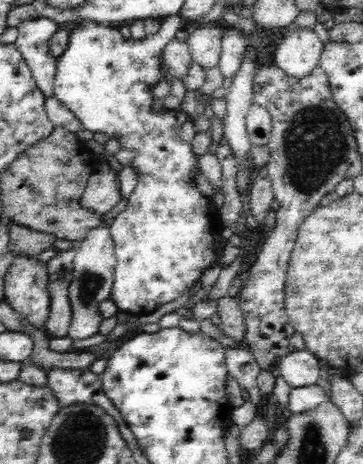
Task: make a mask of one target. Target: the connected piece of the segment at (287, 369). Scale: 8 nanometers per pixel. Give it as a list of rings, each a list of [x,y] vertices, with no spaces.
[[[298,349],[283,356],[278,362],[278,369],[291,388],[316,384],[322,373],[318,359],[306,349]]]

